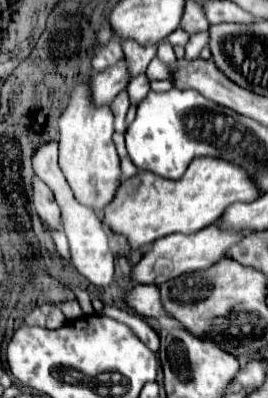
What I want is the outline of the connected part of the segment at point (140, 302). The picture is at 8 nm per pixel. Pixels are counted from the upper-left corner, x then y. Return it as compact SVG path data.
M138 284L134 286L128 294L126 294L126 304L132 312L140 314L140 316L152 316L152 318L160 318L166 316L162 302L160 302L160 294L158 294L158 286L154 284Z

